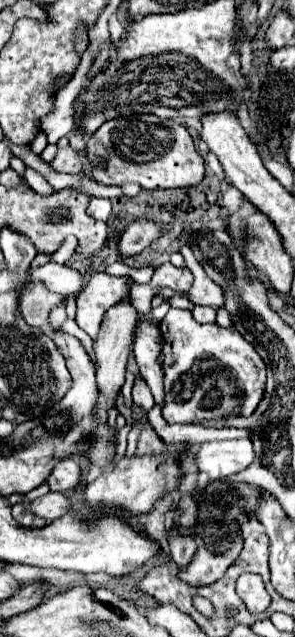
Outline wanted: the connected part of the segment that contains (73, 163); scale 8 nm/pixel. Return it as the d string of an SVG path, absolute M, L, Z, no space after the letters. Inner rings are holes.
M70 145L64 149L58 149L58 157L54 157L54 161L50 163L50 167L56 173L80 173L82 171L82 161L86 157L78 155Z

